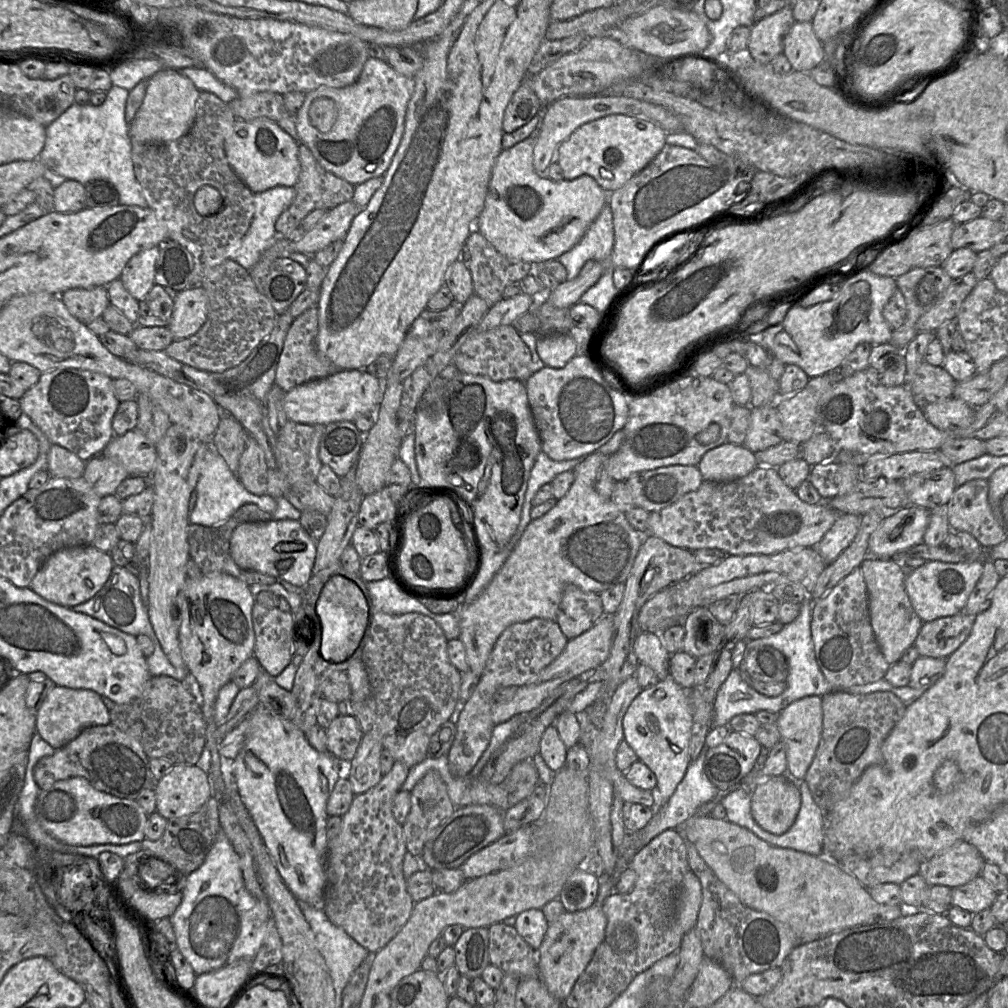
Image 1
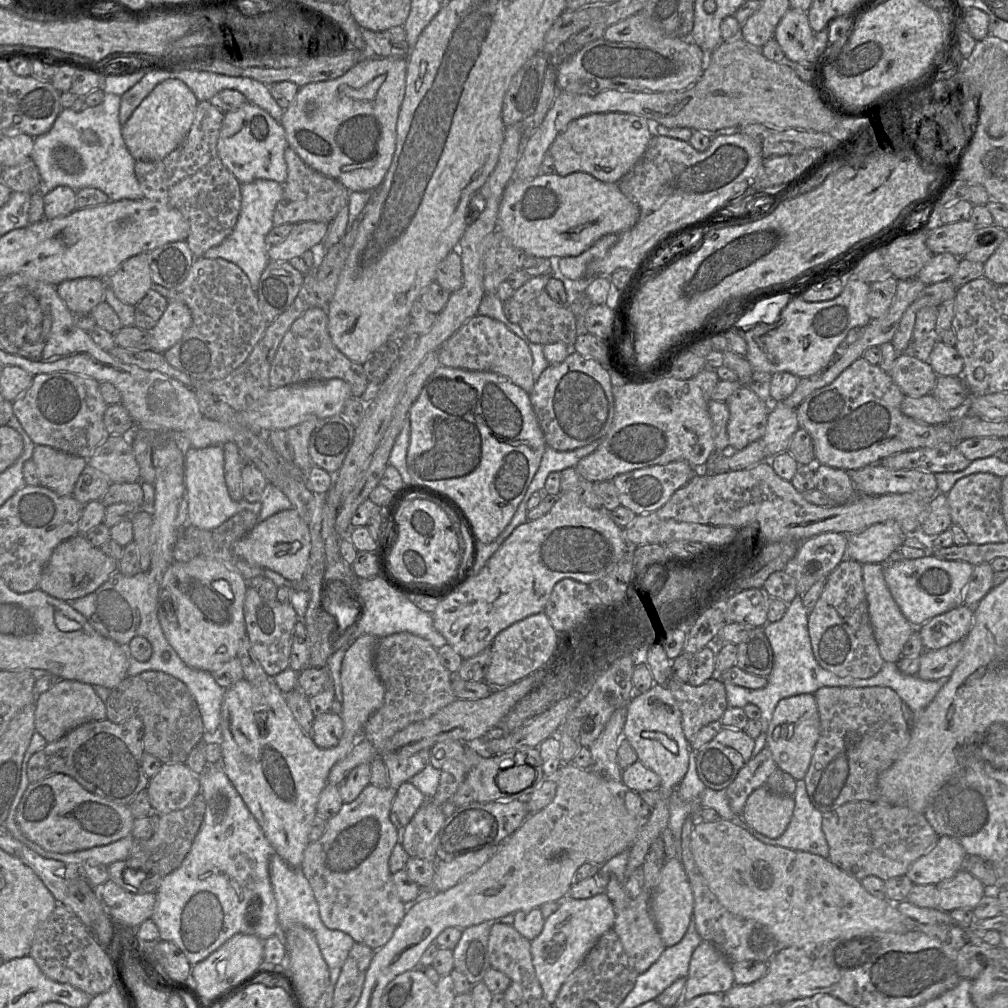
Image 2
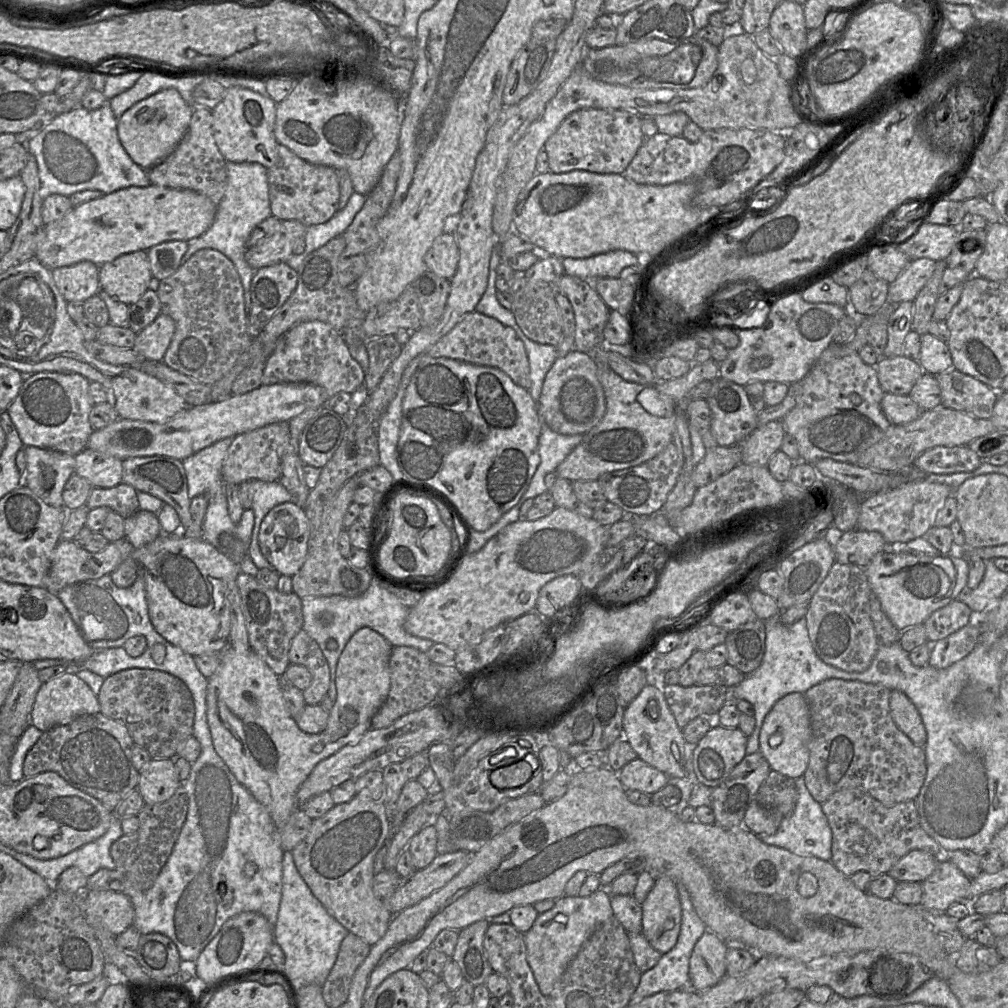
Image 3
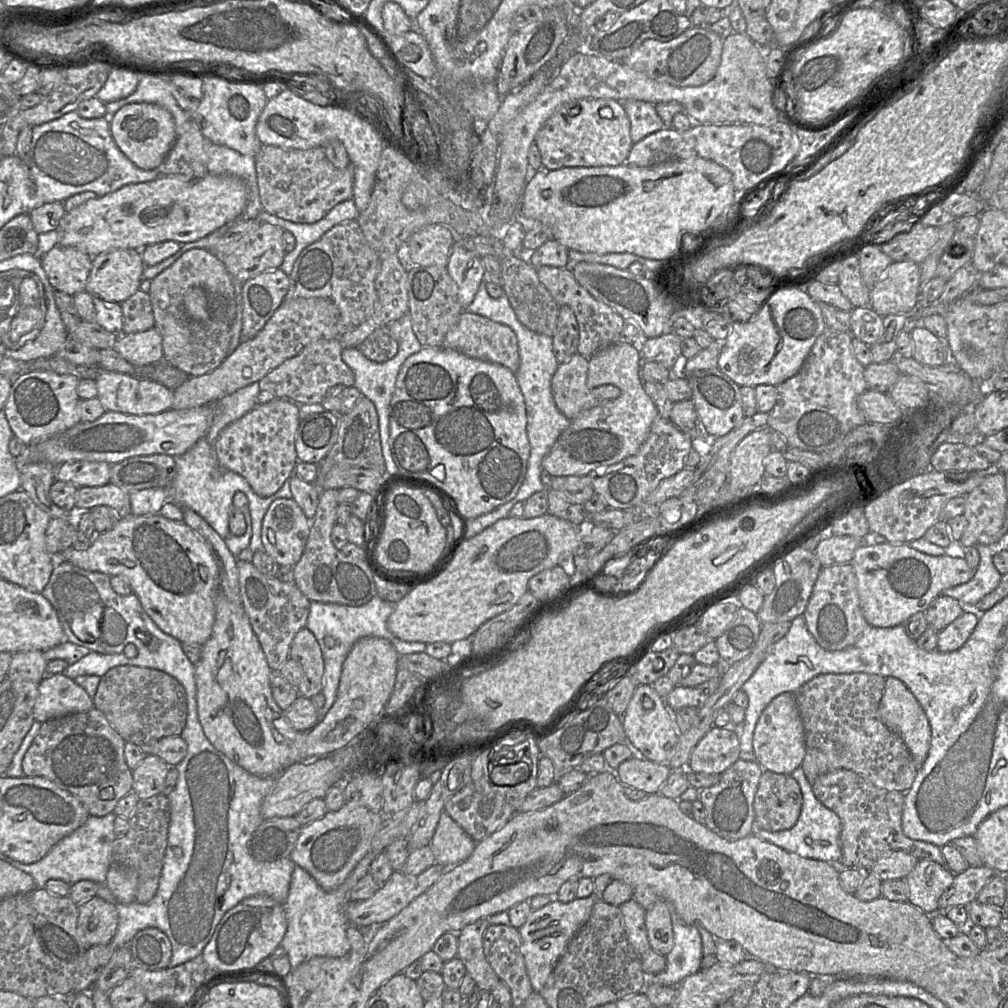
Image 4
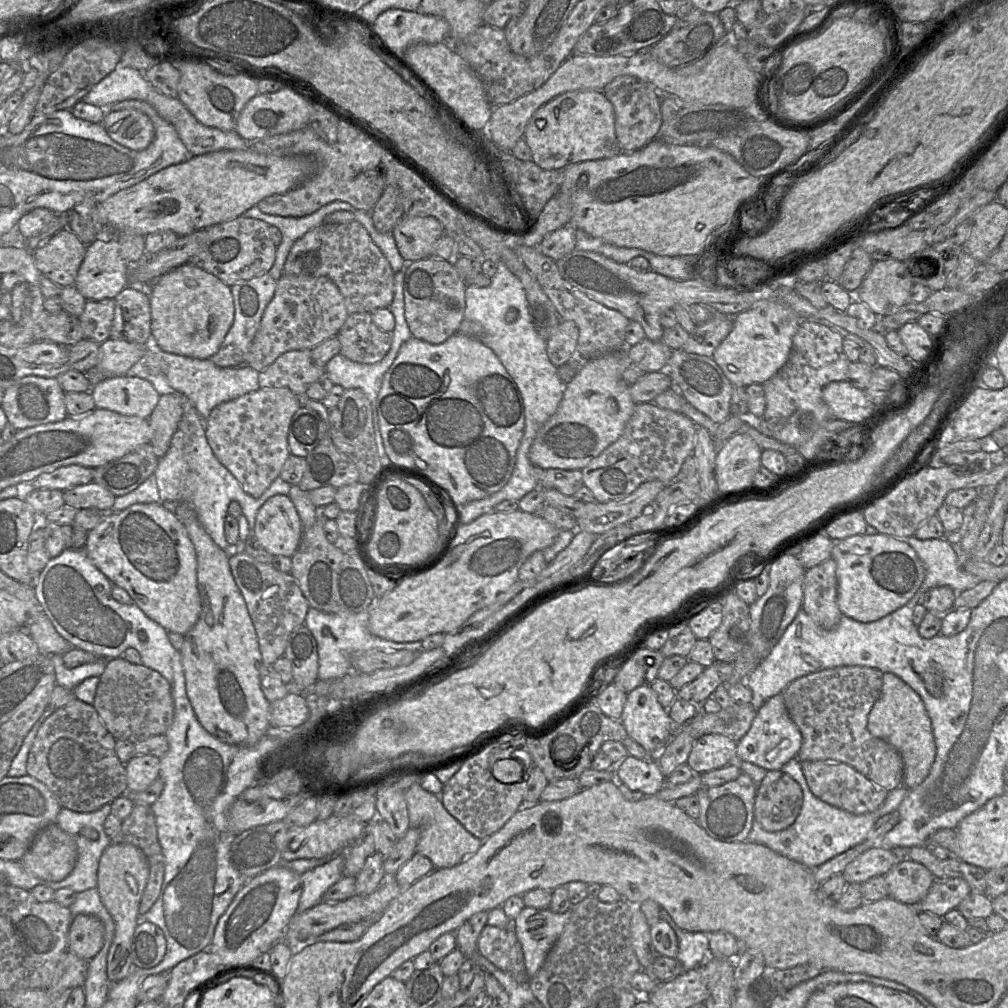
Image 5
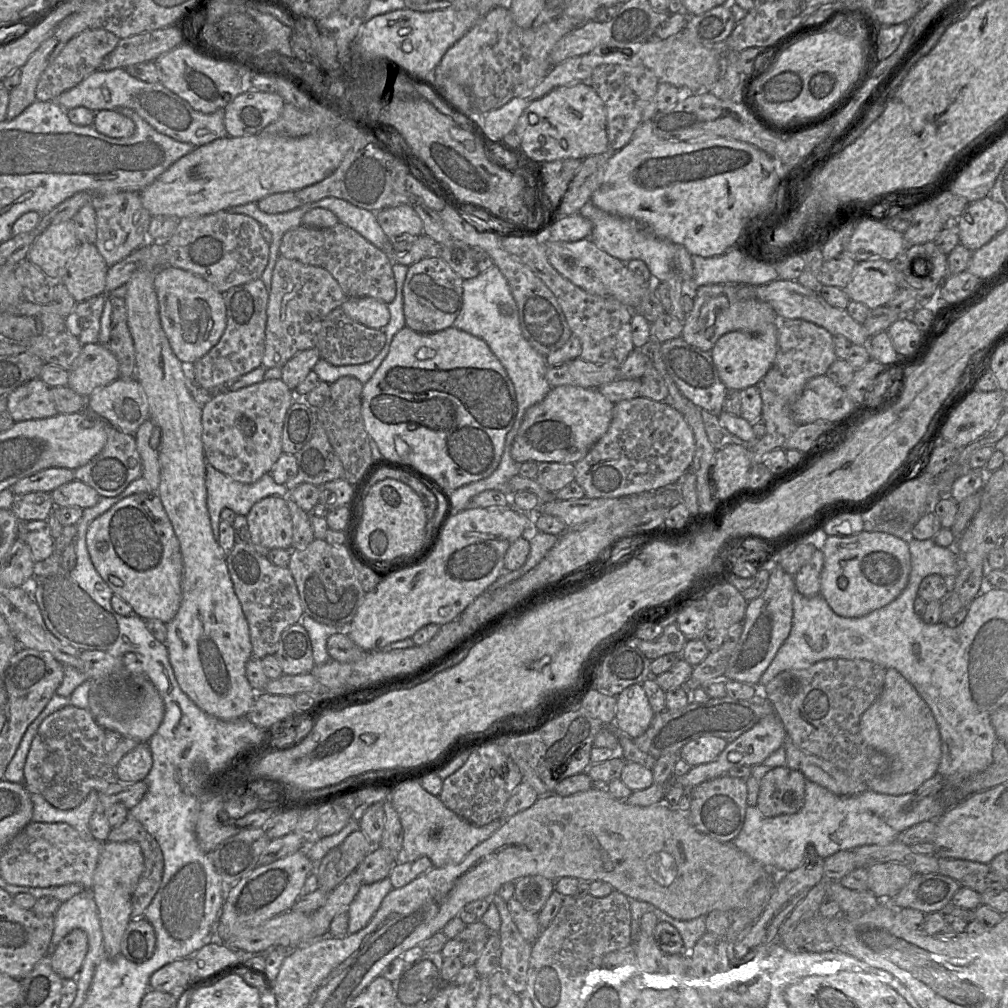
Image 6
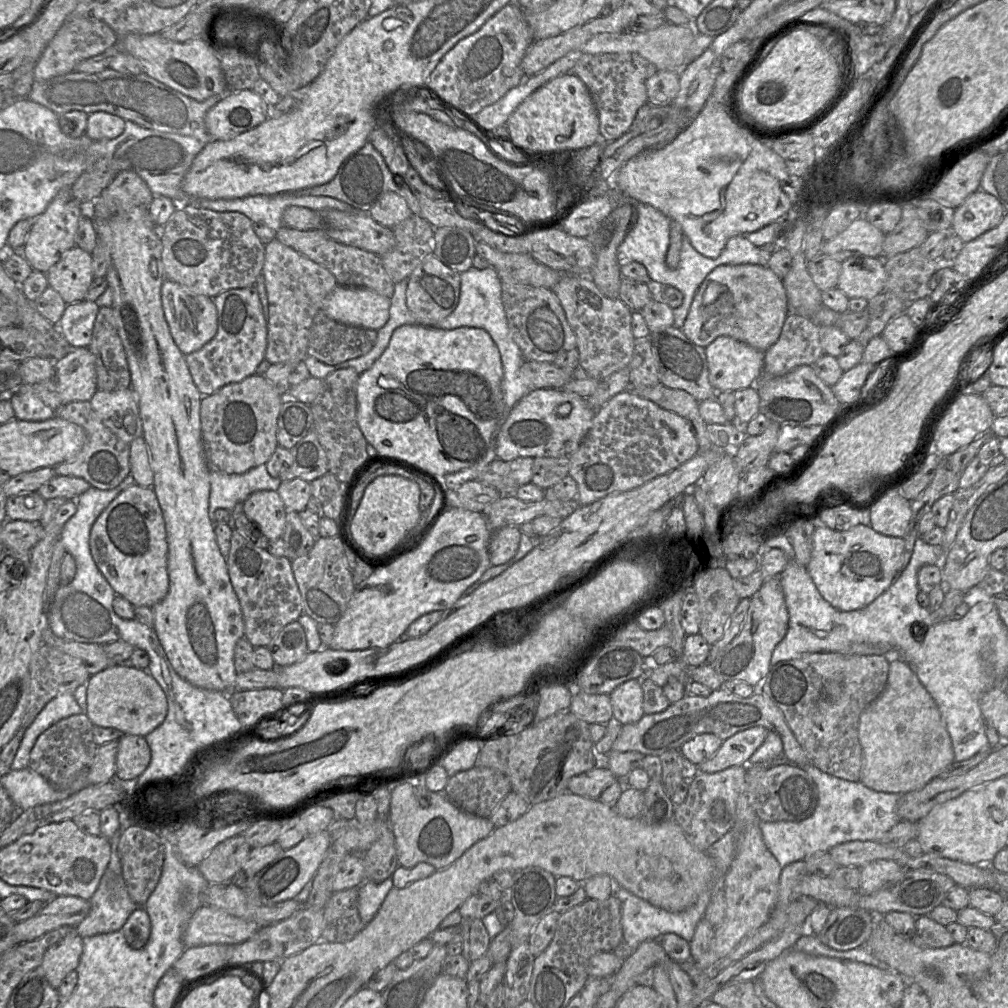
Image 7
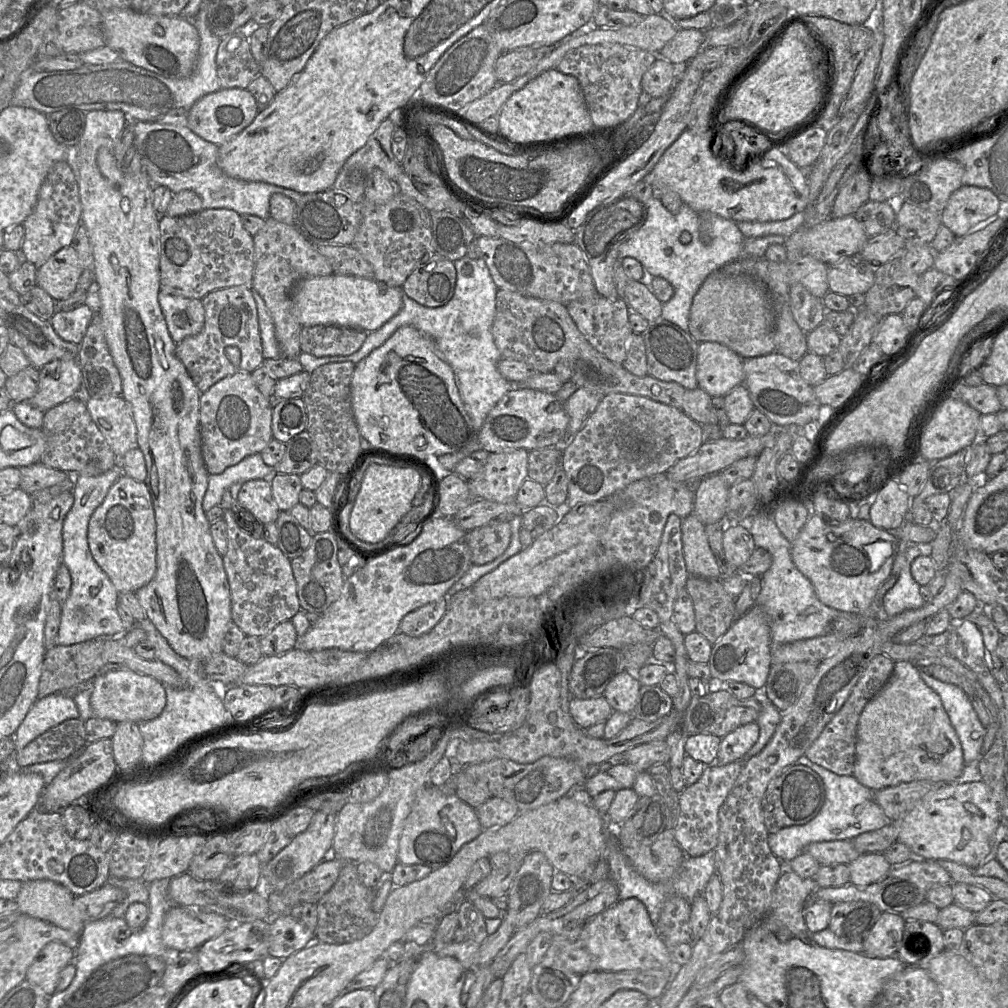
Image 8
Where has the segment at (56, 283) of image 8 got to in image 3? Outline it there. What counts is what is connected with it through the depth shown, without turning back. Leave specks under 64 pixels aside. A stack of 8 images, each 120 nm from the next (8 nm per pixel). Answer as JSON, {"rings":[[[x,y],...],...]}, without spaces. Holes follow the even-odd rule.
{"rings":[[[146,251],[123,254],[98,267],[100,290],[124,304],[136,303],[149,289],[152,273]]]}

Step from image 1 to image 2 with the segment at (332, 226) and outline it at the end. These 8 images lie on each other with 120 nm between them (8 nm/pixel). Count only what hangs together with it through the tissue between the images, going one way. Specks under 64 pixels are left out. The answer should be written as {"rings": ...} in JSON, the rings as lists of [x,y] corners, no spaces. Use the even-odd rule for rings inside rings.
{"rings":[[[317,221],[296,224],[283,242],[268,246],[269,260],[290,261],[292,258],[300,257],[324,240],[328,227],[328,223]]]}

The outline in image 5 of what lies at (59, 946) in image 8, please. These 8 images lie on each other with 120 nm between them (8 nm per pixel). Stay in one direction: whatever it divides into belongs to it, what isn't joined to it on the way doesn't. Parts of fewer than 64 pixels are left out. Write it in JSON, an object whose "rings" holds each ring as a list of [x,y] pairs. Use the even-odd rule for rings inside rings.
{"rings":[[[79,914],[73,918],[69,931],[69,951],[90,961],[102,949],[105,927],[100,919]]]}

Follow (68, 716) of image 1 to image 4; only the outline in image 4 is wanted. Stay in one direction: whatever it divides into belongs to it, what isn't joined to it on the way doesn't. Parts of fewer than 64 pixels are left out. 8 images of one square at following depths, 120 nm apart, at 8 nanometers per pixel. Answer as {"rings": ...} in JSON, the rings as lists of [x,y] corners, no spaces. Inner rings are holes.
{"rings":[[[61,674],[48,675],[39,684],[38,696],[33,708],[34,720],[48,720],[74,713],[82,713],[94,707],[93,699],[73,679]]]}

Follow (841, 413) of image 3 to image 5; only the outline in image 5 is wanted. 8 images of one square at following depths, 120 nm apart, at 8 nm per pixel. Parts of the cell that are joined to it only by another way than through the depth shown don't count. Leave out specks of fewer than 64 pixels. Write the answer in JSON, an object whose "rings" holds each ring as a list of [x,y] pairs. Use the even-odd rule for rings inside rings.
{"rings":[[[800,321],[799,328],[792,339],[792,347],[785,365],[762,386],[766,399],[766,410],[763,419],[770,424],[774,431],[774,438],[778,441],[798,446],[812,437],[825,421],[830,418],[831,412],[822,398],[823,388],[833,381],[847,381],[850,361],[843,352],[844,338],[836,331],[819,323]]]}

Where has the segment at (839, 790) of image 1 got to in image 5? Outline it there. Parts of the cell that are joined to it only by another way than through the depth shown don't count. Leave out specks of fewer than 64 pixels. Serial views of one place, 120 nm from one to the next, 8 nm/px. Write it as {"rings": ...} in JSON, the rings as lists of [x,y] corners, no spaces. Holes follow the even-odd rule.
{"rings":[[[842,666],[825,669],[793,680],[781,693],[788,713],[802,735],[797,758],[803,761],[842,762],[887,791],[902,786],[904,763],[888,742],[874,737],[867,728],[868,715],[882,690],[883,673],[874,668]]]}

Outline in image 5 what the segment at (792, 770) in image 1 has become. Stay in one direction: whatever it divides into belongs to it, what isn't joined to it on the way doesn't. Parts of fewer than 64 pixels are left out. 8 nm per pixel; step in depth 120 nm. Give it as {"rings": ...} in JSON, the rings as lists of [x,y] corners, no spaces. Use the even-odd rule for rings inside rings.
{"rings":[[[781,694],[767,699],[757,711],[750,729],[737,742],[735,761],[745,761],[767,771],[780,770],[790,759],[797,758],[802,735],[791,719]]]}

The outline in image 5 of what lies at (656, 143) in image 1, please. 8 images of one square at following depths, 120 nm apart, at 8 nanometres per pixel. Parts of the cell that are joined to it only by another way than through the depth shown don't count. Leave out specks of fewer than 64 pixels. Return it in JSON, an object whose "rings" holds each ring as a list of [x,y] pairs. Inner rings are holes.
{"rings":[[[600,90],[570,91],[553,98],[533,114],[523,139],[531,149],[533,162],[545,170],[560,170],[573,163],[612,158],[623,152],[616,136],[614,107]]]}

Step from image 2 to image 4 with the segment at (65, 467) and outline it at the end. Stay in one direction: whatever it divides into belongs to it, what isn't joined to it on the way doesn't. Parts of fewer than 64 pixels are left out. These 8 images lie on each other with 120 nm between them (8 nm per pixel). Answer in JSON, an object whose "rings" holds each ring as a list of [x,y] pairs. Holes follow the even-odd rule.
{"rings":[[[25,463],[20,466],[21,489],[51,519],[67,518],[70,515],[54,504],[49,492],[55,482],[55,471],[58,466],[49,463]]]}

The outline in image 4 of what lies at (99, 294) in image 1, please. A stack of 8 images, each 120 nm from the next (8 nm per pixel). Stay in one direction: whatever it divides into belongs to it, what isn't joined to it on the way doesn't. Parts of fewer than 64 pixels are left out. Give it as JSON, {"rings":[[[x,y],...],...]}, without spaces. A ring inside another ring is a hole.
{"rings":[[[55,245],[41,257],[42,267],[55,290],[70,296],[85,291],[92,257],[74,247]]]}

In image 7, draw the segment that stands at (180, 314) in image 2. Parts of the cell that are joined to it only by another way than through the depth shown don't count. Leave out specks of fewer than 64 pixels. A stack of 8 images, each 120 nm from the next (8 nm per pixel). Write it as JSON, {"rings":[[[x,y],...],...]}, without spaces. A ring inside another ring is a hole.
{"rings":[[[88,347],[72,348],[54,365],[54,381],[61,405],[73,401],[90,401],[98,389],[95,357]]]}

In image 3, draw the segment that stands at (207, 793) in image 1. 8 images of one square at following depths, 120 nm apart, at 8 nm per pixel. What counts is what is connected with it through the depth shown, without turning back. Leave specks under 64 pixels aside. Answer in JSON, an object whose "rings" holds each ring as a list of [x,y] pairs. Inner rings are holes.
{"rings":[[[151,759],[139,771],[137,790],[145,804],[158,804],[170,799],[181,787],[174,759]]]}

